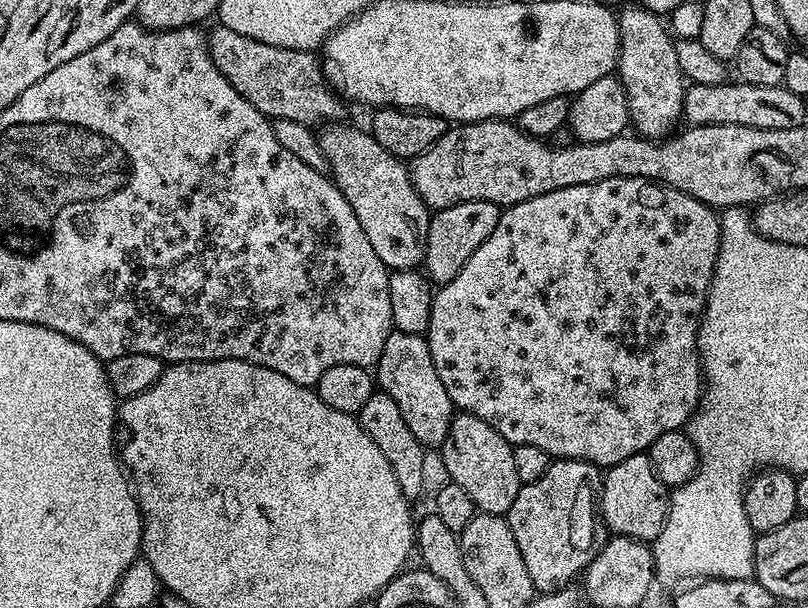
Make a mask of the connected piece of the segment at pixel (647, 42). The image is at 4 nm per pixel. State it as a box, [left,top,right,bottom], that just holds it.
[616,4,686,139]

